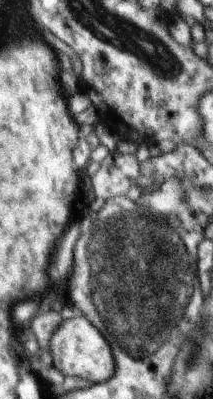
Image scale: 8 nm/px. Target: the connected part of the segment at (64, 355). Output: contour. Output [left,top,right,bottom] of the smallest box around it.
[49,316,117,383]

